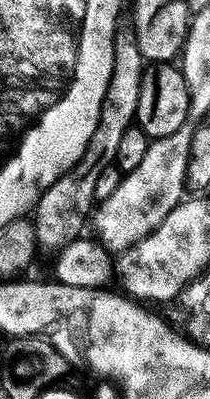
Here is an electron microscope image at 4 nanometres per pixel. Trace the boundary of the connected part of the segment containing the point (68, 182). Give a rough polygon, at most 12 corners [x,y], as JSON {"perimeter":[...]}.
{"perimeter":[[113,34],[111,80],[83,156],[37,201],[42,251],[86,233],[95,183],[134,125],[147,59]]}

